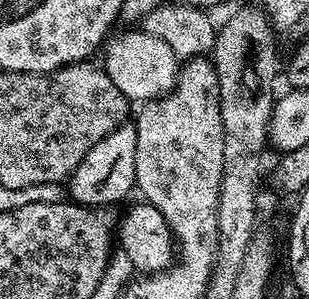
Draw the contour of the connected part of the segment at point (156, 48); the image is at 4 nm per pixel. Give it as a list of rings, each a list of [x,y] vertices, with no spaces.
[[[144,30],[122,31],[126,32],[120,33],[119,36],[111,35],[104,44],[104,52],[106,48],[104,67],[108,78],[116,82],[116,90],[120,90],[120,94],[124,94],[131,102],[157,100],[158,97],[165,96],[174,87],[174,79],[178,76],[179,57],[174,55],[168,42]]]

